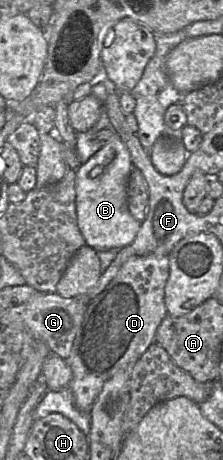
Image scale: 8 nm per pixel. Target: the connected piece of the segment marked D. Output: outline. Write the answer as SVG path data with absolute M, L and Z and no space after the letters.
M132 256L105 289L87 304L71 353L65 360L73 373L68 388L80 411L90 414L104 383L119 371L131 368L155 342L156 330L168 314L164 302L168 277L168 256Z

